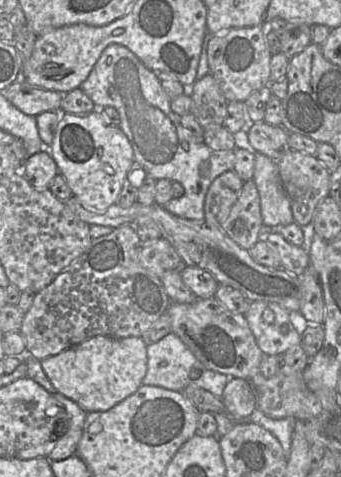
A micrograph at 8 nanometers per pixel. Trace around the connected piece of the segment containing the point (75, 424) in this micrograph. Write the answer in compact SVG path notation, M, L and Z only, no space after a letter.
M60 393L52 395L63 404L66 410L66 419L56 427L58 441L47 456L50 461L59 461L76 454L87 412L73 400Z

